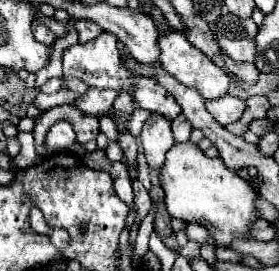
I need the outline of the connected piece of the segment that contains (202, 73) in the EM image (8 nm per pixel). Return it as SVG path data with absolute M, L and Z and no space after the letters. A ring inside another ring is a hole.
M171 30L167 36L161 36L161 38L159 38L159 48L161 48L159 64L161 64L171 76L175 76L183 86L199 90L199 94L201 94L205 100L221 98L221 96L227 94L229 74L227 74L223 68L215 66L215 62L211 62L207 56L203 56L203 52L201 52L199 48L191 46L181 30L179 30L179 32Z

